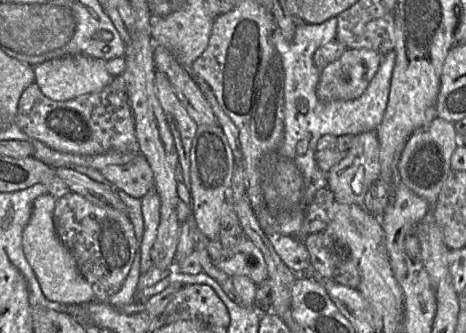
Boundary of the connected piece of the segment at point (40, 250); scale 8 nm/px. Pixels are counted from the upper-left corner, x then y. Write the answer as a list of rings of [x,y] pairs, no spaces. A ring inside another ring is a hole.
[[[45,194],[34,201],[31,218],[23,231],[23,252],[48,300],[65,305],[84,304],[95,299],[95,294],[56,232],[53,221],[56,199],[53,194]]]

